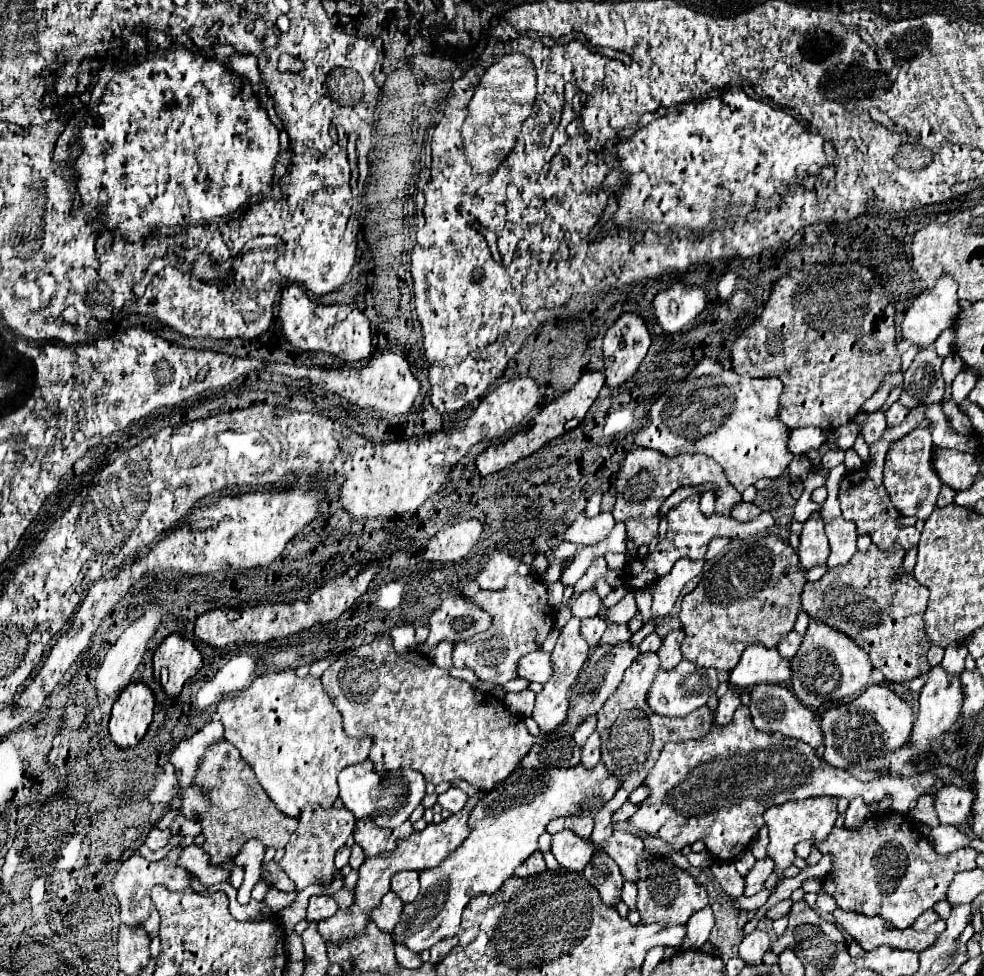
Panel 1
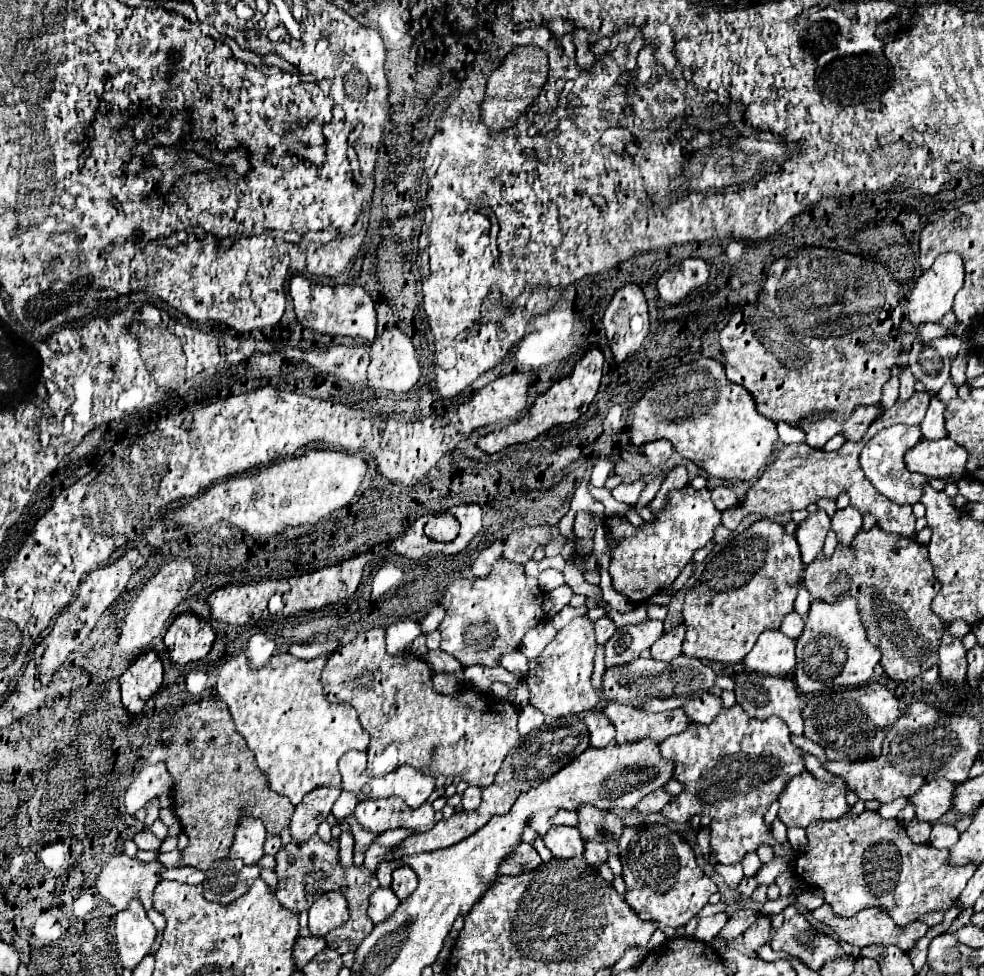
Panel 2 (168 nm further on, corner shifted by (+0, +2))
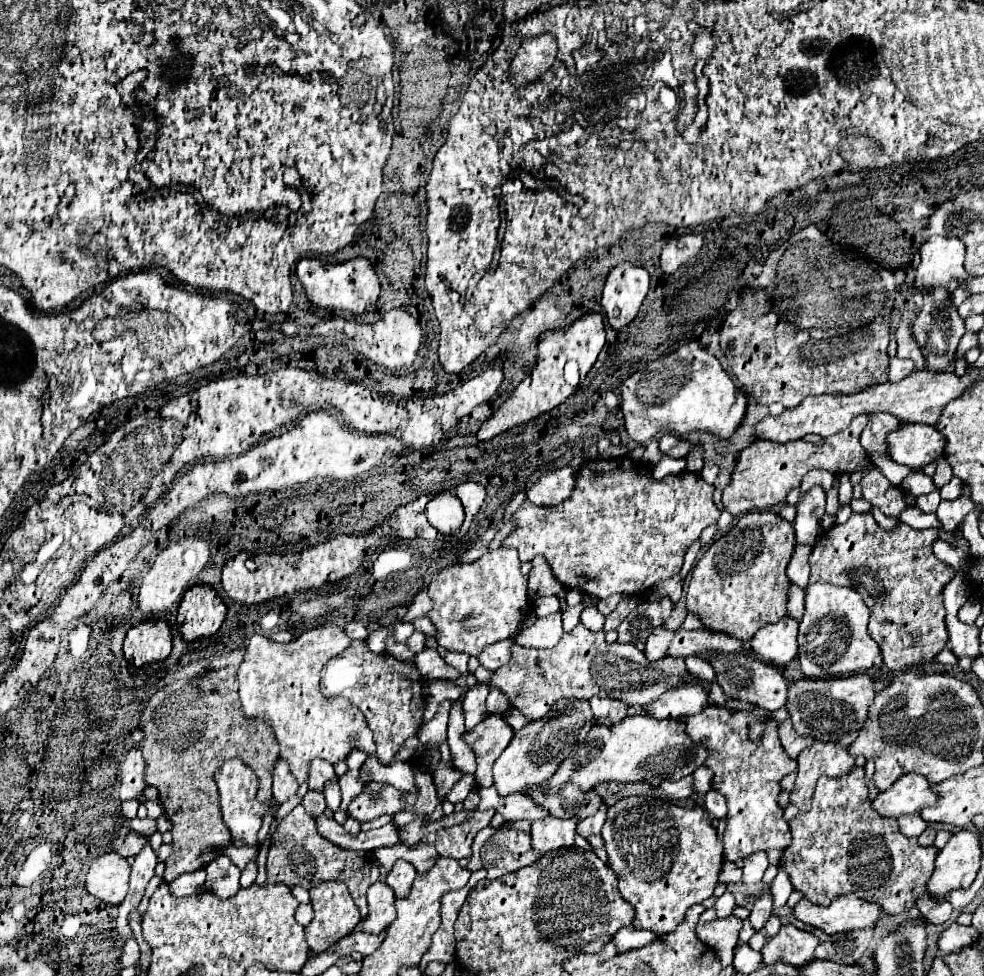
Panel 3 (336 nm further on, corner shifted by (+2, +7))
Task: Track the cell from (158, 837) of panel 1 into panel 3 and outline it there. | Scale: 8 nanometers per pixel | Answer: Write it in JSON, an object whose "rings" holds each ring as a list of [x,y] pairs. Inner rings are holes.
{"rings":[[[128,833],[128,837],[124,839],[124,845],[118,849],[118,853],[128,859],[128,857],[134,857],[136,853],[140,853],[142,849],[142,837],[136,835],[136,833]]]}

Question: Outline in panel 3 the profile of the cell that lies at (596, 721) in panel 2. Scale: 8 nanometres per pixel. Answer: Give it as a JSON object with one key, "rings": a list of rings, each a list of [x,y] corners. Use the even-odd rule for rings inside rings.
{"rings":[[[592,697],[590,699],[590,705],[592,705],[592,711],[596,713],[598,723],[602,725],[614,725],[618,721],[622,721],[622,717],[628,715],[628,705],[620,699],[614,699],[614,697]]]}

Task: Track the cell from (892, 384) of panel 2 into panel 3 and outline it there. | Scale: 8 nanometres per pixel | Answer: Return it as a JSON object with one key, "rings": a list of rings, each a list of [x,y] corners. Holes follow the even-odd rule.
{"rings":[[[892,357],[890,359],[890,381],[902,381],[914,371],[914,361]]]}

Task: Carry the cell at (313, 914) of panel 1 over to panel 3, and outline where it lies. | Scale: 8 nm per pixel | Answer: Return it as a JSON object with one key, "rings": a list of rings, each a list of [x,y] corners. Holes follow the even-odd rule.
{"rings":[[[326,881],[326,883],[312,887],[310,889],[310,901],[312,901],[312,907],[314,907],[314,919],[306,927],[306,943],[308,943],[310,951],[316,953],[316,955],[328,951],[340,939],[350,935],[362,919],[358,907],[354,905],[354,901],[348,893],[348,887],[342,881]]]}

